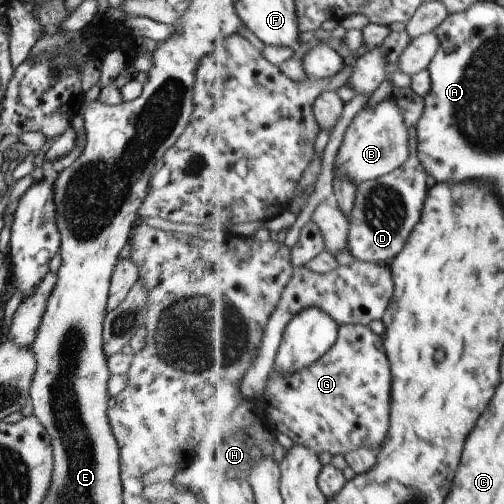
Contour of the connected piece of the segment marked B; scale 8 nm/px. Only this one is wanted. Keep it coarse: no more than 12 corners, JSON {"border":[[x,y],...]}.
{"border":[[392,97],[358,114],[334,177],[359,185],[402,168],[412,133]]}

